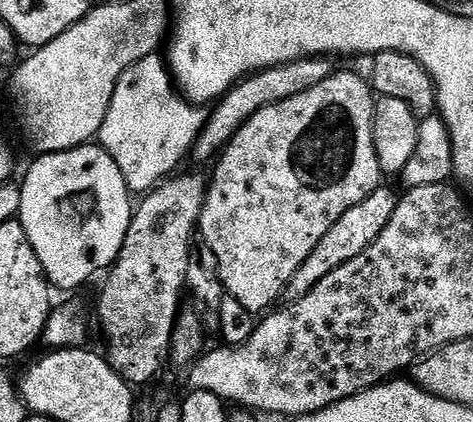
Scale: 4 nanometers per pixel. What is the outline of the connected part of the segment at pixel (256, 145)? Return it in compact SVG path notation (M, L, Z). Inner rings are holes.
M332 72L331 76L317 83L317 87L309 87L309 91L301 91L301 95L293 95L293 99L285 99L281 103L273 103L273 107L265 107L257 111L253 119L249 119L239 128L235 138L227 144L226 149L214 162L215 174L210 174L209 177L207 198L203 204L203 214L199 216L197 229L201 234L201 241L203 237L202 244L205 248L213 251L213 255L217 255L217 267L226 296L237 299L237 303L241 303L249 312L256 315L266 314L276 304L274 301L286 294L289 279L297 275L301 263L305 263L305 259L309 259L309 255L312 254L313 247L317 247L317 243L325 239L329 227L333 227L333 223L337 223L337 219L341 219L341 215L345 215L349 207L357 207L357 203L361 203L372 191L380 188L381 174L377 163L377 151L373 147L376 100L376 94L364 78L362 81L355 73Z

